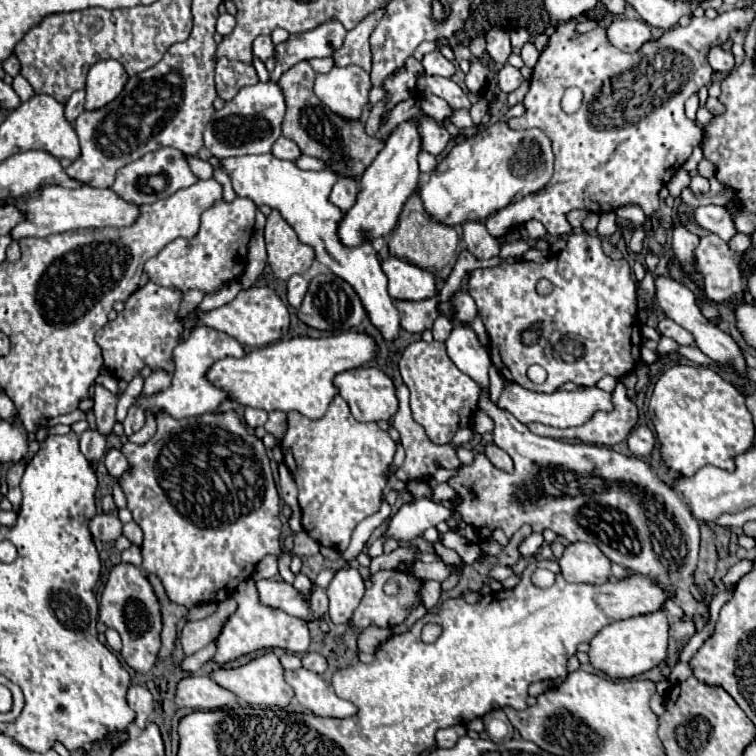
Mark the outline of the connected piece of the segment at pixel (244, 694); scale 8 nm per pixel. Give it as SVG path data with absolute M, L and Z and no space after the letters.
M263 653L261 657L255 657L249 663L235 667L235 669L223 669L223 667L215 669L215 671L211 671L211 679L217 685L229 689L235 697L241 697L243 703L249 703L253 707L279 707L279 709L283 709L293 697L293 689L285 683L283 667L273 653Z

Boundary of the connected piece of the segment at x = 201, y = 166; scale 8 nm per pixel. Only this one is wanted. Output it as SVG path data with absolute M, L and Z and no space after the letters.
M187 157L187 163L191 165L193 173L195 173L199 179L209 179L209 177L211 177L211 165L209 165L205 159L193 159L193 157Z

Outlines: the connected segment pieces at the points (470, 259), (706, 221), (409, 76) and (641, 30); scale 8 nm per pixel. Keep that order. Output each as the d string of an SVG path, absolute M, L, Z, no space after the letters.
M461 251L459 257L457 257L457 263L449 275L449 283L447 283L447 297L461 285L461 279L465 277L467 271L473 271L478 268L491 268L499 265L501 260L499 257L493 257L489 260L479 260L477 257L473 257L469 251Z
M721 205L697 207L695 209L695 221L699 223L699 227L719 235L725 241L731 241L737 233L737 227L735 227L735 221L731 219L731 213Z
M409 57L405 61L405 67L407 67L405 73L395 75L395 77L387 77L383 81L383 87L385 87L387 95L391 97L387 109L391 109L395 103L399 103L403 99L409 99L409 97L417 95L417 91L415 91L415 79L417 79L417 73L423 71L423 65L415 57Z
M615 19L607 29L607 37L625 53L637 53L643 43L653 39L651 27L641 19Z

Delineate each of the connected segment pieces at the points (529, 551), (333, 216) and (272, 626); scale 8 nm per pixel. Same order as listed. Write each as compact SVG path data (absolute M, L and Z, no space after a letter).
M531 533L521 545L519 545L519 553L521 557L533 557L543 545L543 535L541 533Z
M273 153L247 155L247 157L229 157L221 161L221 167L233 181L233 189L239 197L249 197L255 205L269 205L277 209L281 217L297 231L301 243L313 247L319 263L331 269L337 277L353 285L357 295L363 301L365 311L369 313L371 323L381 329L385 339L395 339L399 333L399 313L387 293L387 275L381 269L379 255L373 249L371 239L363 237L361 245L347 247L339 239L339 223L345 213L329 201L331 187L339 179L333 171L303 171L291 161L279 161Z
M252 578L241 581L233 593L233 599L237 601L237 611L225 621L219 637L217 637L217 653L213 655L213 661L227 663L241 655L253 653L257 649L267 647L281 647L293 653L305 653L309 647L309 629L307 621L293 617L289 613L283 613L281 609L271 609L259 603L257 587Z

